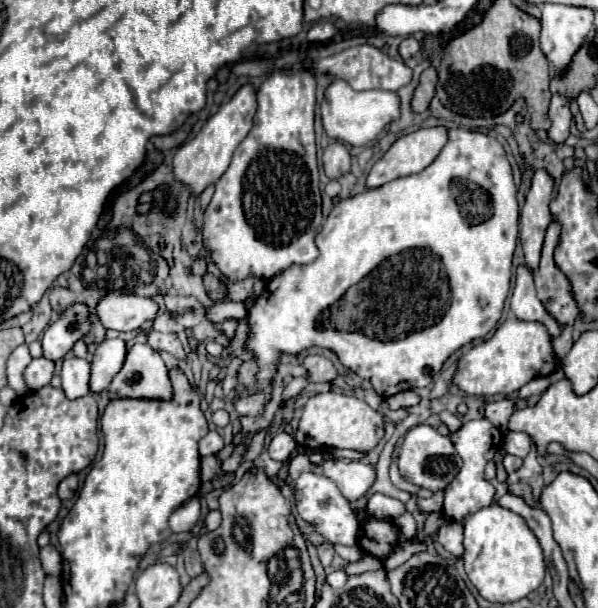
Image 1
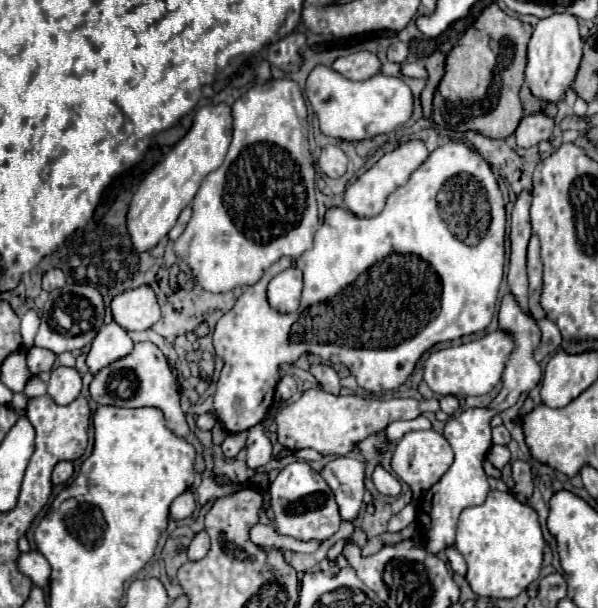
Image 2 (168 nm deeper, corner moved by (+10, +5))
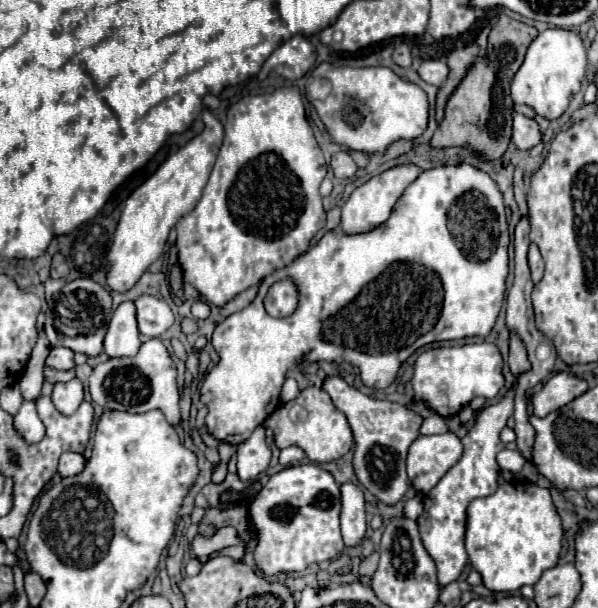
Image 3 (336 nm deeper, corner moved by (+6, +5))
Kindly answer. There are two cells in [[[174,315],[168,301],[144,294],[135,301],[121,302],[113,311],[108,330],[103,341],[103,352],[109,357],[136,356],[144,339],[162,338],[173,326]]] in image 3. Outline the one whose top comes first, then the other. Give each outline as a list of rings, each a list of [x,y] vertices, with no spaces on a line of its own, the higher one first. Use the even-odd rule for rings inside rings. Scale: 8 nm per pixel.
[[[144,294],[134,301],[137,310],[137,324],[142,338],[162,338],[173,326],[174,315],[168,301]]]
[[[134,301],[121,302],[113,311],[103,341],[103,352],[109,357],[136,356],[143,341]]]

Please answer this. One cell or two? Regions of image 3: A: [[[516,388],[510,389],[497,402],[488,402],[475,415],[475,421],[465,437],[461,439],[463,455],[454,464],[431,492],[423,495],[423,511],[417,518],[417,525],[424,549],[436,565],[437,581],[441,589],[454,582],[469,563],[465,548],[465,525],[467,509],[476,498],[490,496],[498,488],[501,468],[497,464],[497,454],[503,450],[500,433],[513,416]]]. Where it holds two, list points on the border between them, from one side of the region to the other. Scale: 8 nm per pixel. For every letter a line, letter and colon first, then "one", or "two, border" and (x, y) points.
A: one

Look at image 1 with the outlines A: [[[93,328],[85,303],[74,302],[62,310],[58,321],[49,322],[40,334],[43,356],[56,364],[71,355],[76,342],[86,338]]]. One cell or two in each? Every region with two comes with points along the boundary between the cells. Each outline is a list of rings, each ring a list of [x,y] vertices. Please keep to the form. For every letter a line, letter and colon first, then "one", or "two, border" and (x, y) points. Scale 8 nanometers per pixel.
A: one

